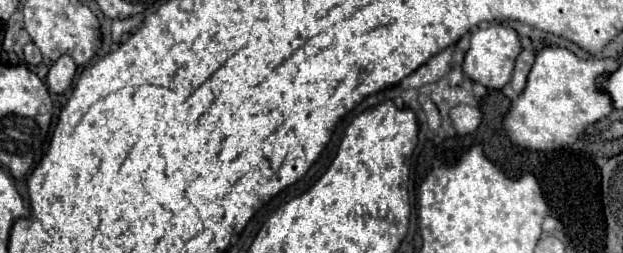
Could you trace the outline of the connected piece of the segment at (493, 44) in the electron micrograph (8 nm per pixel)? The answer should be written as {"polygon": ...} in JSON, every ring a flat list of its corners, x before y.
{"polygon":[[489,24,487,28,477,28,471,34,471,46,469,46,465,60,463,60,463,72,471,80,483,84,485,88,499,90,511,80,515,58,519,52,521,52,521,42,519,42,519,36,513,28,501,26,501,24]]}

